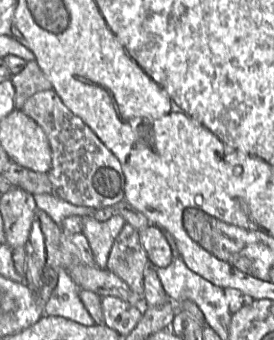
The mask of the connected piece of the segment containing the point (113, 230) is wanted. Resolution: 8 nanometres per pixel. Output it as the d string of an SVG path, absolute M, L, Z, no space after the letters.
M116 213L105 222L99 222L93 216L82 218L82 233L87 238L92 249L95 259L94 265L100 269L106 269L114 240L126 224L126 221Z

